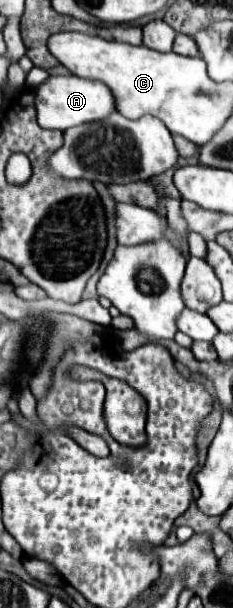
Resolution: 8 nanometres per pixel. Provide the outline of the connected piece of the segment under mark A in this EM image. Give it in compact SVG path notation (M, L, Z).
M56 75L48 77L44 83L40 83L36 89L36 113L38 113L38 125L44 129L60 129L66 131L68 127L88 123L88 121L98 121L114 113L114 97L112 91L100 83L100 81L90 81L74 75Z

